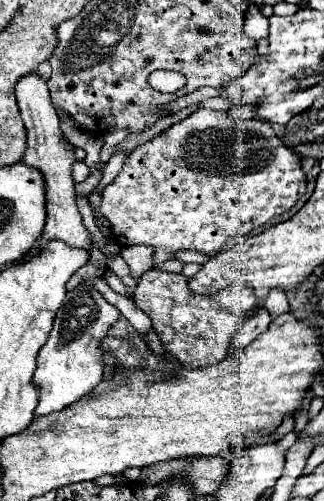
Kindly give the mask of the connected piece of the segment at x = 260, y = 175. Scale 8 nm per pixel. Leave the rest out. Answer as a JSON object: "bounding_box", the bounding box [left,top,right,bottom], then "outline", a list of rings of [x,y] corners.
{"bounding_box":[101,109,307,267],"outline":[[[199,109],[129,153],[119,175],[103,189],[101,213],[111,223],[113,237],[121,247],[153,247],[155,267],[187,249],[217,253],[239,237],[251,235],[271,219],[287,213],[301,199],[307,181],[299,163],[301,159],[279,141],[271,123],[259,117],[235,121],[223,111]]]}

